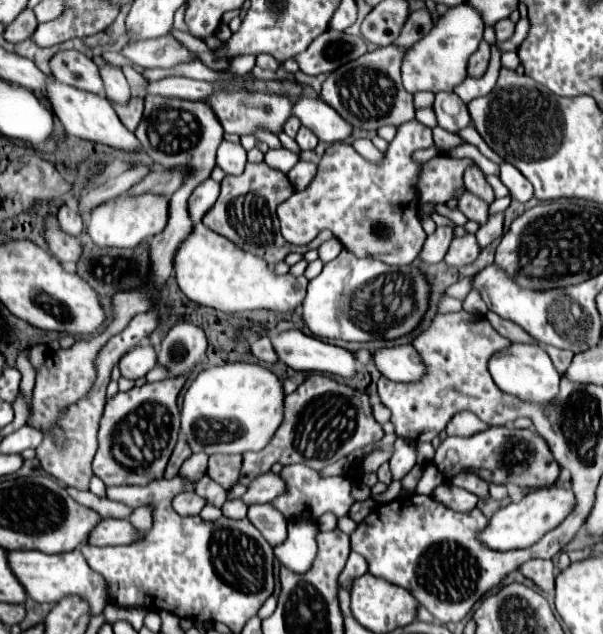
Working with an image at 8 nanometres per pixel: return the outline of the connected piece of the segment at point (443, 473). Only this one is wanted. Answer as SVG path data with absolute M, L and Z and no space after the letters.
M490 427L472 437L446 437L434 459L424 467L416 493L430 495L438 485L460 471L472 471L486 483L514 483L518 487L546 487L558 479L560 465L554 461L546 441L530 429Z

